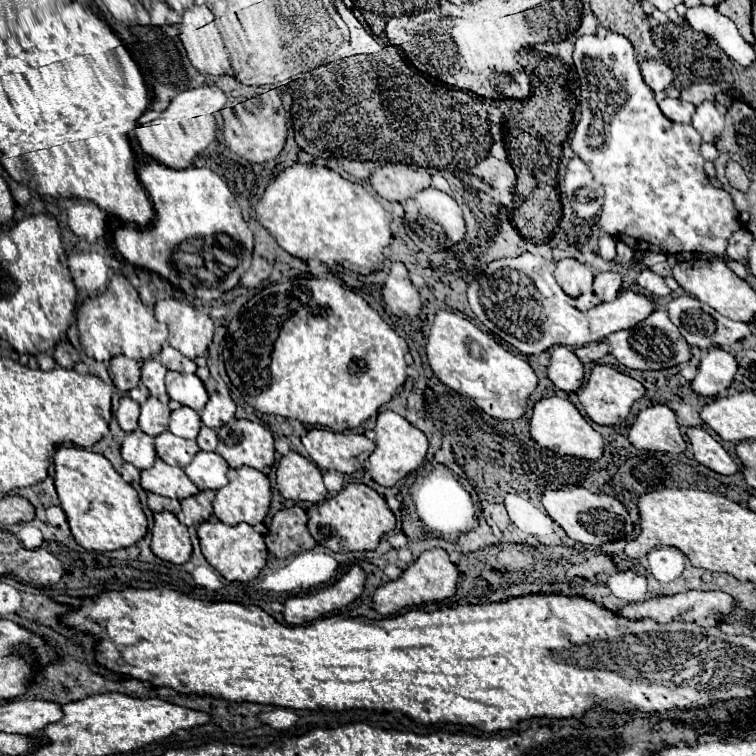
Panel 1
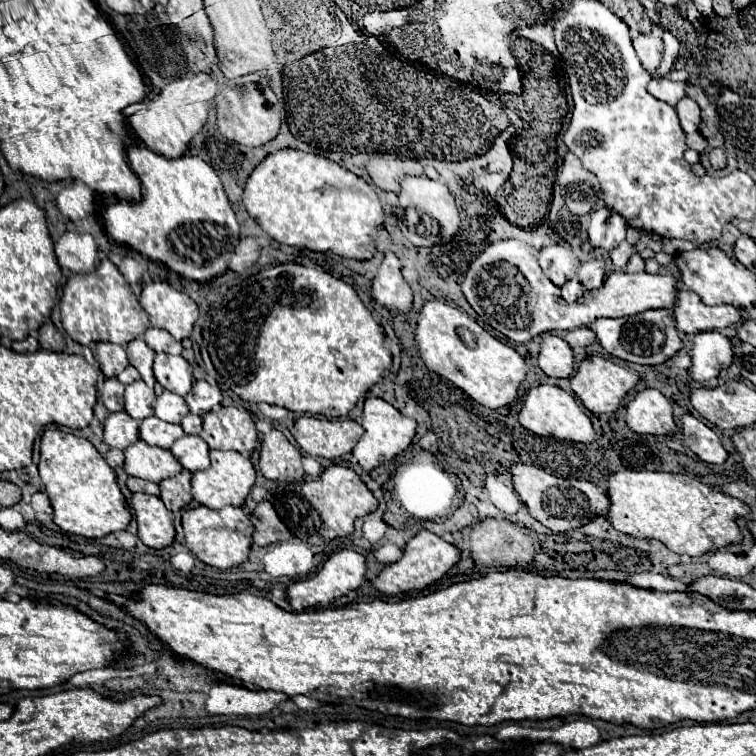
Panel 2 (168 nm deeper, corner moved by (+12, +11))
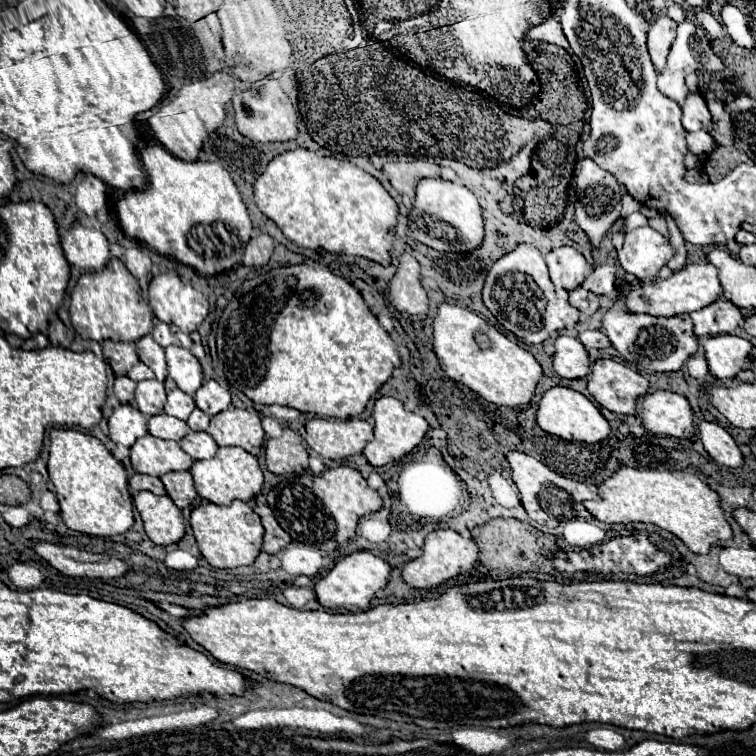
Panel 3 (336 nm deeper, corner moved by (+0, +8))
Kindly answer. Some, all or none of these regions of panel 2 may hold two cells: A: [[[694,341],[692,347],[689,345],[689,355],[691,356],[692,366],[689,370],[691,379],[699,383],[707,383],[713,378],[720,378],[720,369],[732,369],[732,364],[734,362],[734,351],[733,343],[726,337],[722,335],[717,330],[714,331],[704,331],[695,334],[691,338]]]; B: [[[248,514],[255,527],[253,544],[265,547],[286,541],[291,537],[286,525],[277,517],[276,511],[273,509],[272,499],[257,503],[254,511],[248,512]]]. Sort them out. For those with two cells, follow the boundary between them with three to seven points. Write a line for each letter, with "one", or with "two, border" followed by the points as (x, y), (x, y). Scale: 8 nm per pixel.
A: one
B: one

